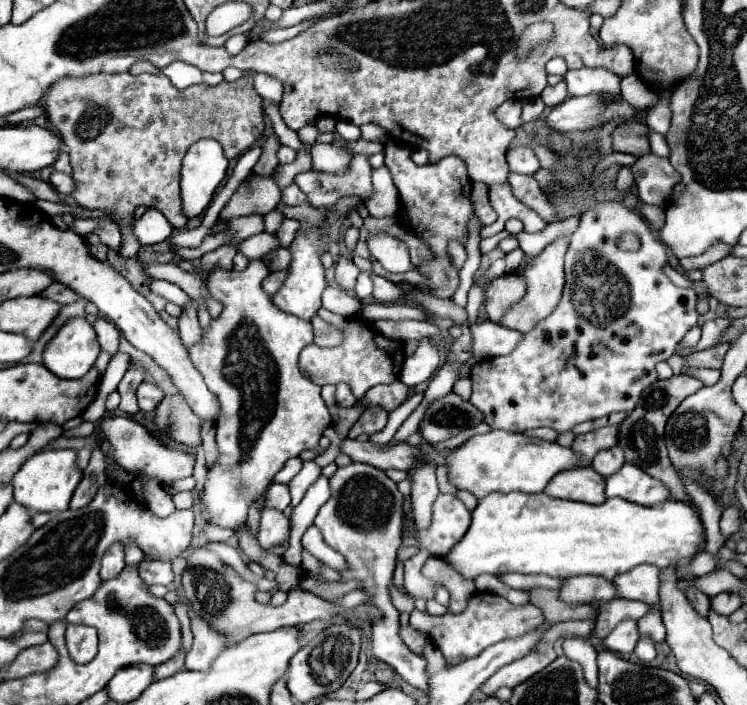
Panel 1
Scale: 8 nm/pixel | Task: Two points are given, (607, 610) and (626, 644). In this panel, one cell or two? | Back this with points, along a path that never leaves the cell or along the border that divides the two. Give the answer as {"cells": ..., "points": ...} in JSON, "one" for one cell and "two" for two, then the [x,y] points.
{"cells":"two","points":[[603,639],[607,638],[615,629],[615,626],[626,617],[638,621]]}

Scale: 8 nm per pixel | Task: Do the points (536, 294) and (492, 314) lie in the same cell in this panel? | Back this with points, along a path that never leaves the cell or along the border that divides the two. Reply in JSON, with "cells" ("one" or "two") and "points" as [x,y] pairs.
{"cells":"two","points":[[500,323],[505,317],[507,310],[513,304],[521,301],[521,298],[525,296],[527,291],[526,280],[517,271]]}

